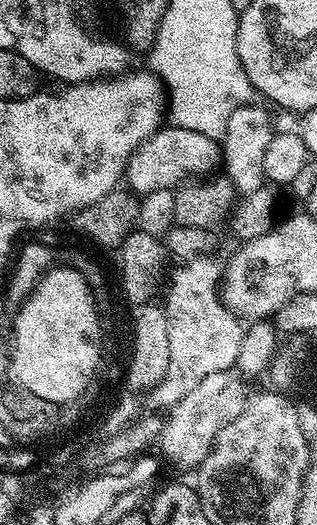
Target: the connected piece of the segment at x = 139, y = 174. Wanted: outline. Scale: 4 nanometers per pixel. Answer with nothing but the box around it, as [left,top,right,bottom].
[127,127,222,195]

